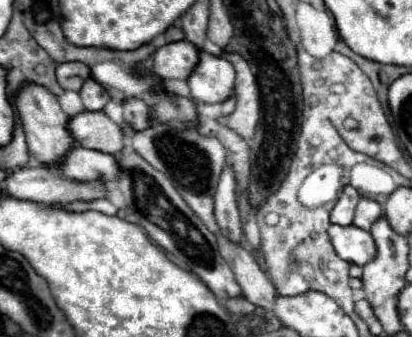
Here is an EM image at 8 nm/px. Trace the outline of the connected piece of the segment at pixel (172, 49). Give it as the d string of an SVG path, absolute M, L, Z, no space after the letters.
M187 40L165 44L153 54L153 72L163 80L187 80L197 64L199 50Z

